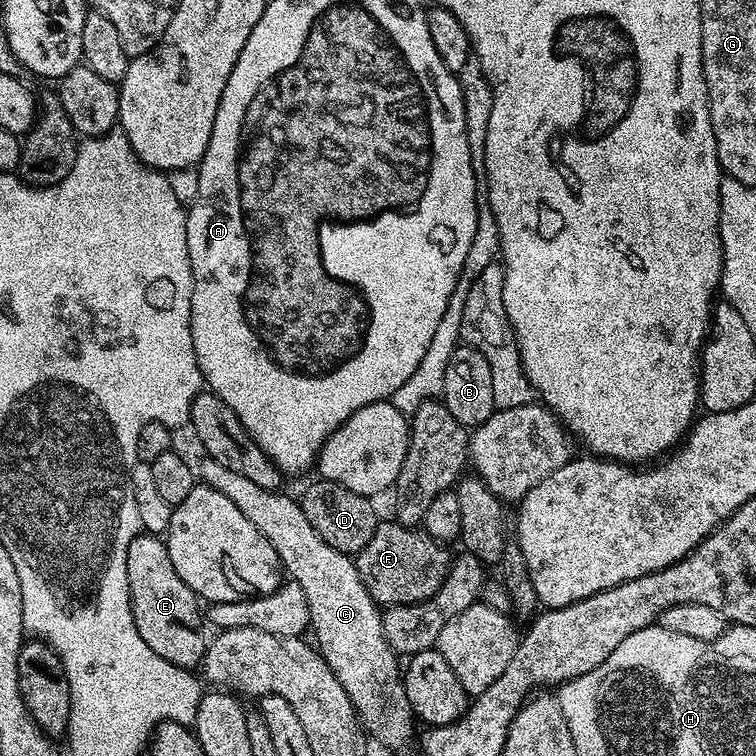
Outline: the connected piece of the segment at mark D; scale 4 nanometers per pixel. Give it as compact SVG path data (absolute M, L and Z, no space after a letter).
M316 478L316 481L304 492L304 497L298 500L302 514L306 514L306 519L310 521L310 526L318 530L318 538L326 542L326 546L334 546L334 550L347 552L349 554L359 554L374 538L374 530L378 523L376 508L371 499L362 494L354 494L354 490L346 490L333 480Z

